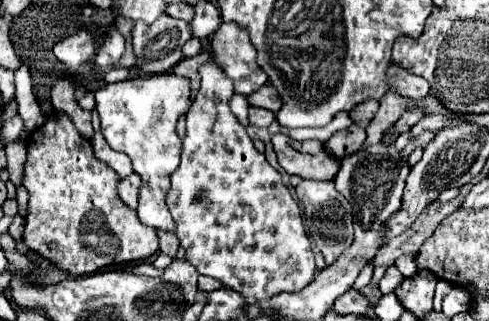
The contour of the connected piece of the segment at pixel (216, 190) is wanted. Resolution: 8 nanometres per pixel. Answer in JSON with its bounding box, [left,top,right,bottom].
[165,47,315,305]

